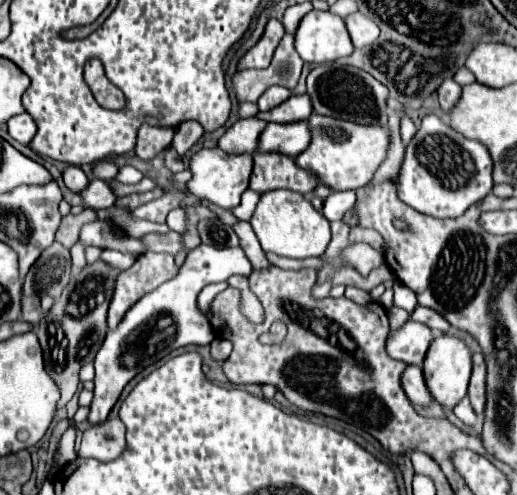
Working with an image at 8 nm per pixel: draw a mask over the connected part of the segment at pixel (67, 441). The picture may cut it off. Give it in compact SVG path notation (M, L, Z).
M68 428L60 440L60 464L68 464L70 460L76 458L74 440L76 440L76 428Z

